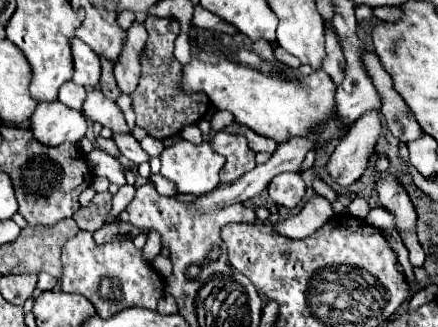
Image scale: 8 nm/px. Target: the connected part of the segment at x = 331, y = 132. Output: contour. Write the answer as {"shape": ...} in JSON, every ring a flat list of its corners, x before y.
{"shape":[[198,29,198,43,200,51,192,55,192,61,182,67,182,83,180,87,188,93,192,91,204,91,210,101,218,109,226,109,234,115,234,121,240,125,250,127,258,135,270,137,276,143,284,143,292,137,315,137,317,148,321,148,326,143,334,139,342,139,348,131,348,127,338,119,336,113,336,85,326,75,326,71,314,71,310,75,304,75,302,81,288,81,274,75,264,75,258,69,252,69,248,65,232,61,230,53,248,49,256,53,262,61,272,65,276,71,282,69,282,63,274,57,274,47,266,41,250,41,246,35,238,33,234,37,220,33,220,41,208,41,206,43,206,33]]}

